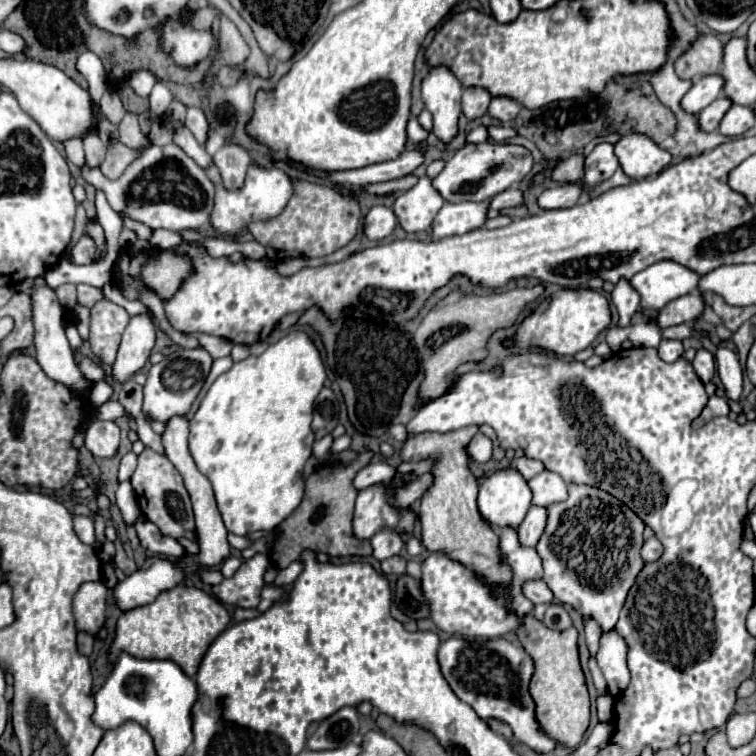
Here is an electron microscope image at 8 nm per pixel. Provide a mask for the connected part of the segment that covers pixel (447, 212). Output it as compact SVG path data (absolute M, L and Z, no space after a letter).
M459 202L459 204L445 204L431 224L433 238L445 238L455 234L465 234L477 230L487 220L487 202Z

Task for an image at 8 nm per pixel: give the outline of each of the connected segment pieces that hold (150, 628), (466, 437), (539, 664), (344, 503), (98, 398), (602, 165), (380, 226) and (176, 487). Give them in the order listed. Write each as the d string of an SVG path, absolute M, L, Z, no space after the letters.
M175 586L173 590L163 592L153 604L125 610L119 616L115 638L109 646L107 658L109 662L117 662L119 656L127 652L135 658L173 660L183 668L187 676L195 678L203 654L211 646L211 642L229 626L229 620L229 612L217 598L197 588Z
M467 426L453 430L451 434L419 434L419 438L409 438L401 448L403 460L423 460L435 458L433 474L435 482L421 498L421 540L429 552L443 552L451 560L459 562L481 578L487 586L495 590L497 596L507 598L511 590L511 566L499 548L499 536L479 518L477 510L477 480L469 472L469 456L463 446L479 432L479 426Z
M527 614L515 632L521 646L527 654L531 654L535 664L535 672L529 682L529 694L535 702L535 718L541 730L559 746L569 750L577 748L589 726L589 692L579 666L577 630L547 630L543 622L539 622L533 614Z
M363 452L347 466L319 466L307 480L305 480L305 496L299 508L275 528L275 544L271 546L269 558L277 568L287 568L293 560L297 560L305 550L325 552L333 558L345 556L371 556L371 544L367 540L357 540L353 536L351 520L353 520L353 506L357 498L357 490L353 488L353 476L359 468L369 464L373 452Z
M97 382L97 384L91 388L91 396L89 396L89 400L91 400L93 406L101 406L103 402L109 400L111 392L113 392L113 388L111 388L109 382Z
M601 142L585 156L583 184L587 188L593 188L603 180L611 178L617 168L619 168L619 162L617 162L617 156L613 154L613 144Z
M373 206L365 216L365 236L373 242L385 240L393 228L397 226L397 218L387 206Z
M145 448L145 452L139 456L139 464L131 478L131 484L137 494L137 502L139 502L143 516L155 522L163 534L173 536L173 538L185 536L189 540L195 540L195 522L193 522L189 494L185 490L181 474L165 456L153 452L151 448Z

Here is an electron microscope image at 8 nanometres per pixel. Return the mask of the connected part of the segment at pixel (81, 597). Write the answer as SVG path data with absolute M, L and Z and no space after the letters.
M83 582L73 598L73 614L77 622L77 630L85 630L97 634L105 622L107 608L107 586L97 582Z

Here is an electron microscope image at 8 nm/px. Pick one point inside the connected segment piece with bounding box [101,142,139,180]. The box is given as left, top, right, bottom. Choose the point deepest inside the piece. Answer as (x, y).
(118, 157)

